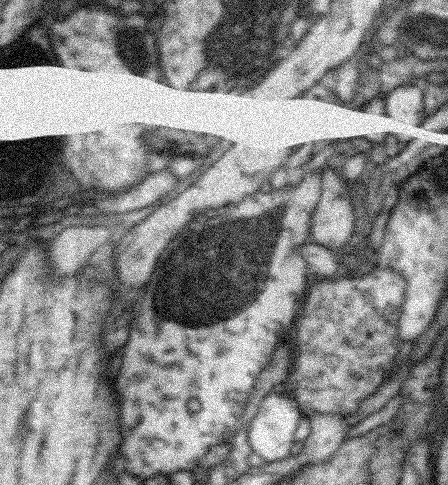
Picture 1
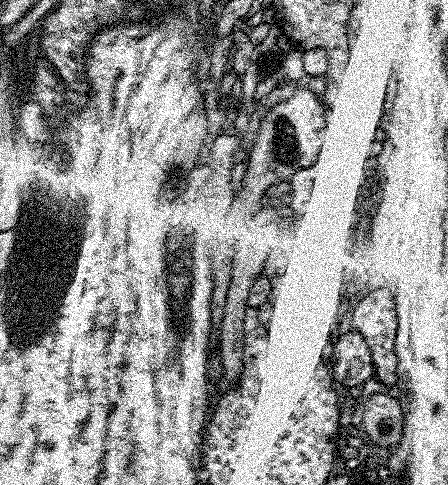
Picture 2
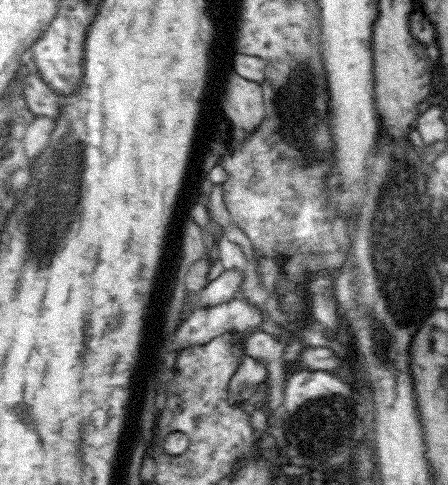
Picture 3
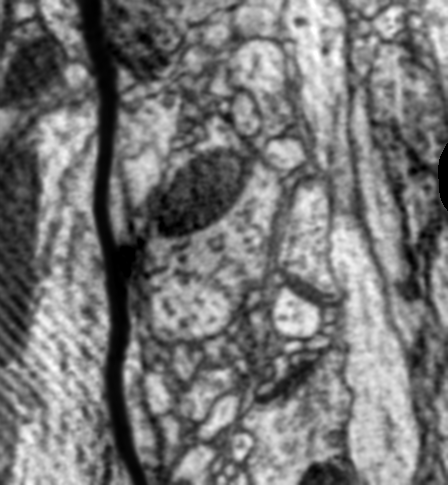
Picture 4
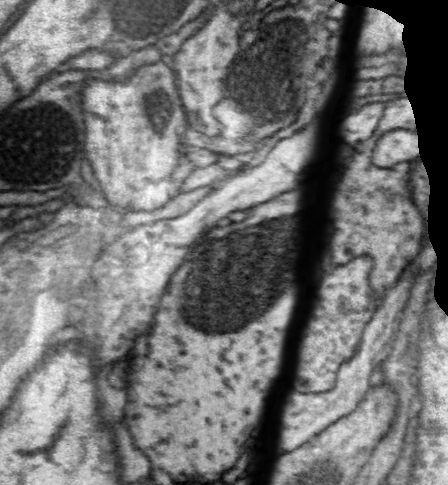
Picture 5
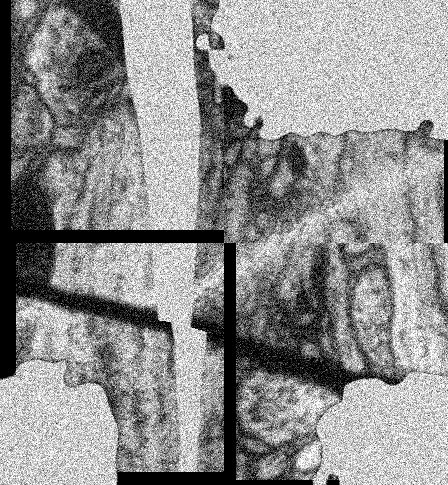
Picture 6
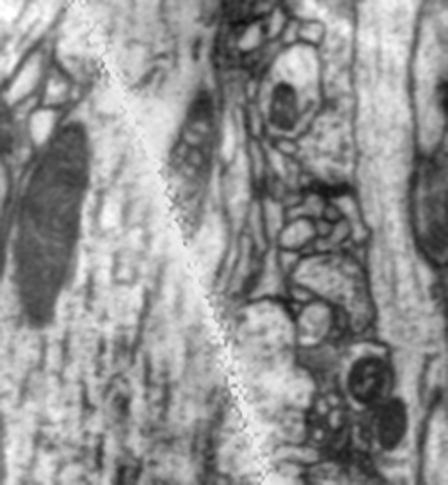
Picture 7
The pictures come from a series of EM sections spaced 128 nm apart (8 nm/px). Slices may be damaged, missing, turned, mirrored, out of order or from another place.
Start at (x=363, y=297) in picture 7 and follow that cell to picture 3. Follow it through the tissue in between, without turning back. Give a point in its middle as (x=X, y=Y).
(x=238, y=316)

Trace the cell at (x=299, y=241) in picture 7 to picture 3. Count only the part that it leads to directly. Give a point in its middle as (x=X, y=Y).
(x=226, y=287)

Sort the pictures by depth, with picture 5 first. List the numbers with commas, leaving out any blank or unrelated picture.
5, 1, 4, 6, 2, 7, 3

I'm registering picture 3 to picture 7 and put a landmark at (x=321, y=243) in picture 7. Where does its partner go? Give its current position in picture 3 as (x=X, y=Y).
(x=269, y=283)

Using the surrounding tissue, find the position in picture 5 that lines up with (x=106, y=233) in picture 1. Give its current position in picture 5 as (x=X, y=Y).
(x=120, y=232)

